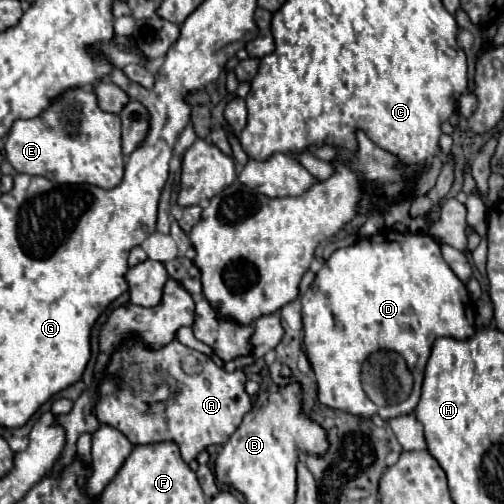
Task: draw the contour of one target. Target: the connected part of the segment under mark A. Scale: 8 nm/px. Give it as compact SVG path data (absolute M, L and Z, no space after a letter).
M128 336L104 368L104 376L96 392L96 416L102 424L124 432L134 446L172 440L180 446L182 460L190 462L208 446L226 444L230 434L234 434L234 430L240 426L242 418L252 410L252 400L246 394L244 384L246 376L242 370L226 372L224 368L216 366L212 358L184 346L180 340L172 340L160 350L150 350L140 342L138 336Z

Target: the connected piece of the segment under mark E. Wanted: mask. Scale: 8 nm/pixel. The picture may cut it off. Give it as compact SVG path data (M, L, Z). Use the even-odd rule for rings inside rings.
M92 88L68 90L40 116L14 122L6 140L6 158L16 172L44 176L58 184L94 184L100 188L114 188L124 176L120 118L98 108Z

